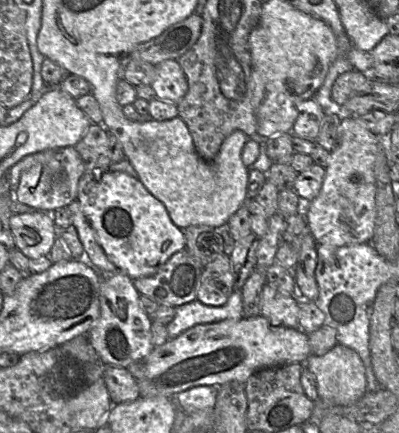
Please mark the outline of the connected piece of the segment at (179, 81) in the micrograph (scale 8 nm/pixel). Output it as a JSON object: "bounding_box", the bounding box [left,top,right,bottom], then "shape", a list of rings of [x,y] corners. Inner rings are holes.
{"bounding_box":[151,59,188,104],"shape":[[[175,59],[164,60],[155,66],[157,74],[151,87],[156,97],[178,104],[188,91],[187,78],[182,67]]]}

